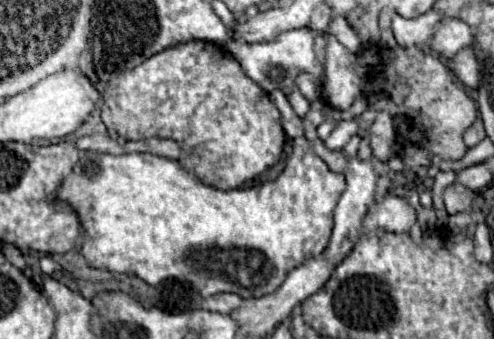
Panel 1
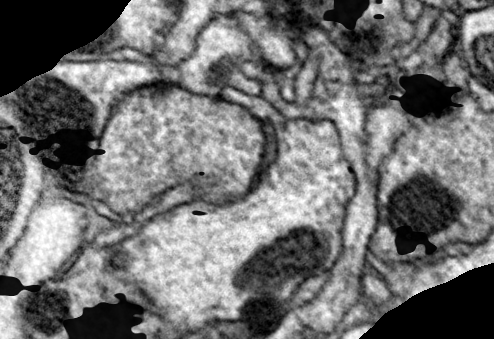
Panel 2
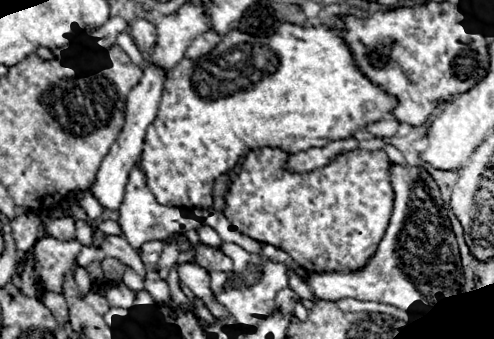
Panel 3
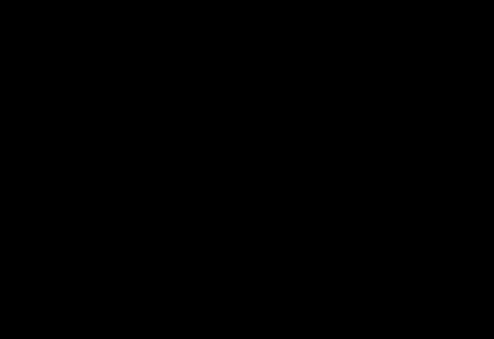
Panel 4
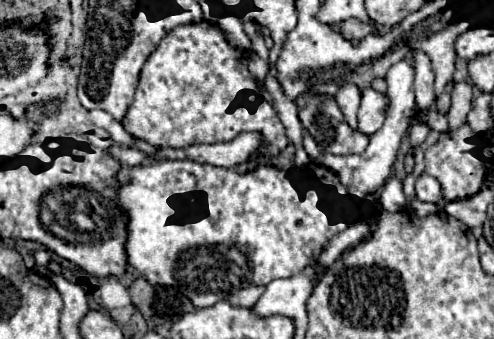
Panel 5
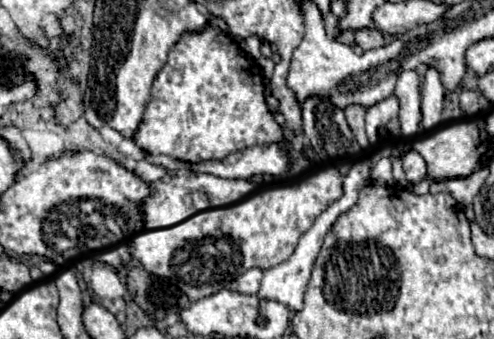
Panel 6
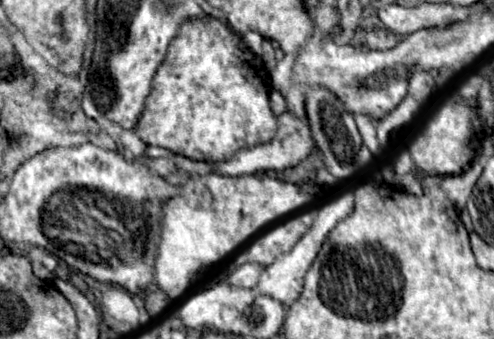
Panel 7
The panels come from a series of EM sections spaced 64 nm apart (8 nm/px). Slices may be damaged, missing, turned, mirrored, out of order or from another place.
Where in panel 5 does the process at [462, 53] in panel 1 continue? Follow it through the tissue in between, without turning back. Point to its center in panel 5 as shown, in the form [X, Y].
[487, 72]

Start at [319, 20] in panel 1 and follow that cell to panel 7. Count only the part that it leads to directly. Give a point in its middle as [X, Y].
[385, 39]

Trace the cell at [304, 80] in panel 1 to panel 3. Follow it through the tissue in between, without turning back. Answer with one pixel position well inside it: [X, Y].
[212, 259]

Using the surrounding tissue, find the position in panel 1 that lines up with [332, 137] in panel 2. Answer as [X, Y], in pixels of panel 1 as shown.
[335, 192]

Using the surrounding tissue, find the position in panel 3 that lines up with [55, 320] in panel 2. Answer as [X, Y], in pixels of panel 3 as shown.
[463, 55]

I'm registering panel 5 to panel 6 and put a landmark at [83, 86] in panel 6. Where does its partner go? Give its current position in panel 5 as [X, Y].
[77, 73]

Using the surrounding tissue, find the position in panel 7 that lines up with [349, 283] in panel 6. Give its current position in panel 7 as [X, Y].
[348, 289]

